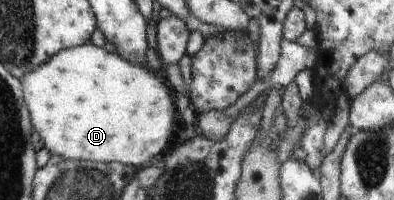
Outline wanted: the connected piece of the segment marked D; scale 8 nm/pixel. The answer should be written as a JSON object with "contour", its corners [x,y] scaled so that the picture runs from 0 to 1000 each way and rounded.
{"contour":[[[234,210],[168,240],[91,350],[74,355],[53,415],[84,655],[96,660],[132,780],[173,800],[299,810],[345,840],[345,825],[365,825],[424,745],[442,615],[442,505],[426,435],[381,355],[365,355],[365,330],[310,295],[297,265],[277,265]]]}

